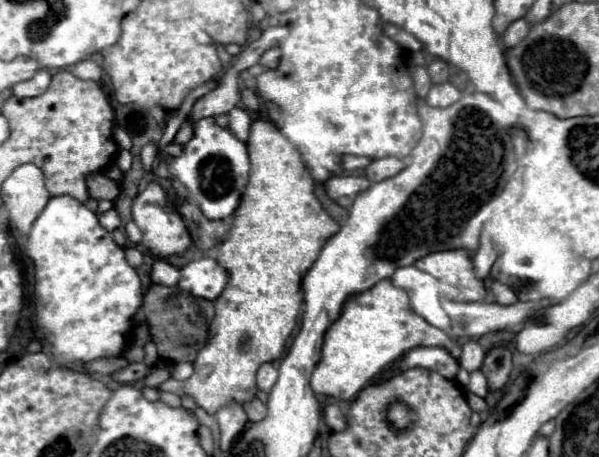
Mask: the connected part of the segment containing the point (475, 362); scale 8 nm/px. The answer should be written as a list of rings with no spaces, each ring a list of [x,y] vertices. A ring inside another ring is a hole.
[[[467,341],[461,353],[461,367],[465,367],[467,371],[477,371],[483,363],[483,357],[485,357],[485,349],[477,341]]]

